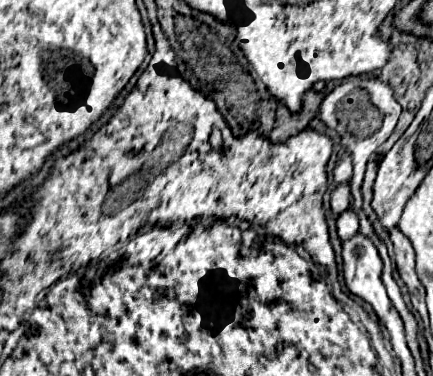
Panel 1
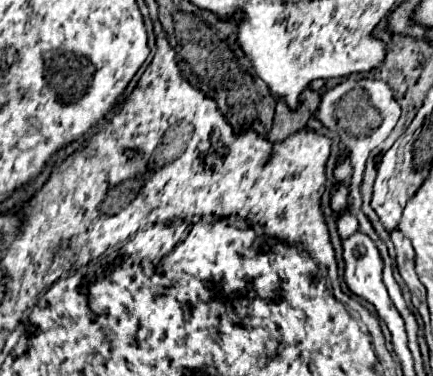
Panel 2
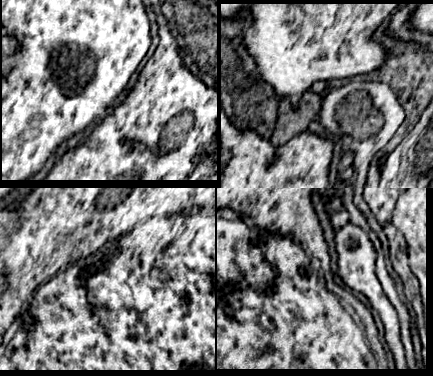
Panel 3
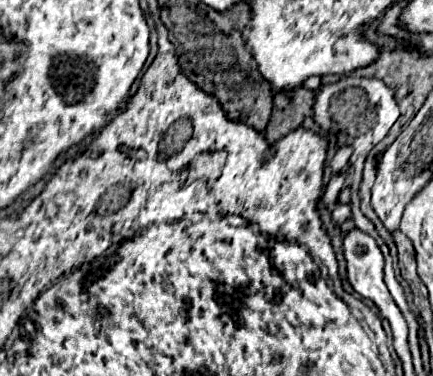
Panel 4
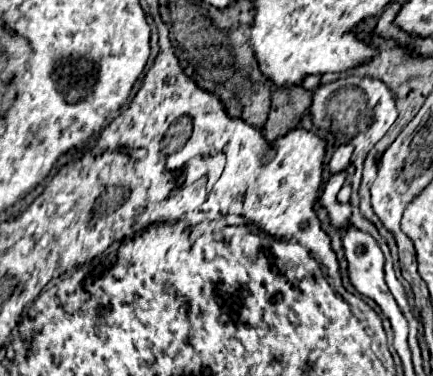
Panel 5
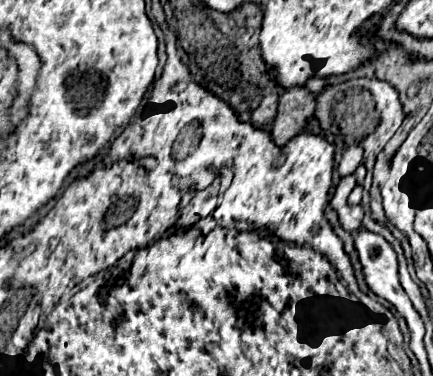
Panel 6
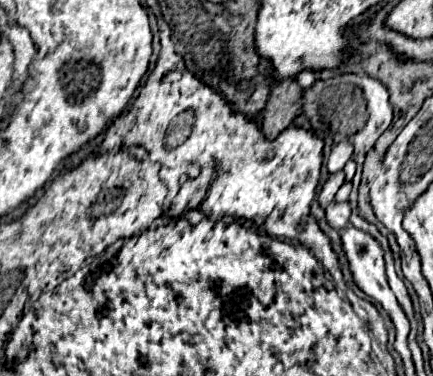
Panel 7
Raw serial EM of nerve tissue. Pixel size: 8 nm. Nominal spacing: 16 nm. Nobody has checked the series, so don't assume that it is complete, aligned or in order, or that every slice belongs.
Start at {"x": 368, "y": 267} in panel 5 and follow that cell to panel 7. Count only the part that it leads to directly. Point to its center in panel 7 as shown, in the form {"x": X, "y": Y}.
{"x": 366, "y": 257}

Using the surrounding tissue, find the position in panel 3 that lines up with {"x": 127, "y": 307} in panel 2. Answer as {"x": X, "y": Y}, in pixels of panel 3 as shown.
{"x": 125, "y": 301}

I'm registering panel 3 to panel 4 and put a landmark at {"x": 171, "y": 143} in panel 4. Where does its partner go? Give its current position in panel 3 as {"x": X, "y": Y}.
{"x": 173, "y": 134}

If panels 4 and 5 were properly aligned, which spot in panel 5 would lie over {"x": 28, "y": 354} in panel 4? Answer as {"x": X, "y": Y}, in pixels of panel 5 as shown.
{"x": 28, "y": 354}

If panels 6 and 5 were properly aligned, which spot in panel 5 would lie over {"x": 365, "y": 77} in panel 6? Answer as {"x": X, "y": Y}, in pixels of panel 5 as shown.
{"x": 357, "y": 74}

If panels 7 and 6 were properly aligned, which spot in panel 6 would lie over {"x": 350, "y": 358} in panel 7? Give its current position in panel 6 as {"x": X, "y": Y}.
{"x": 367, "y": 361}

